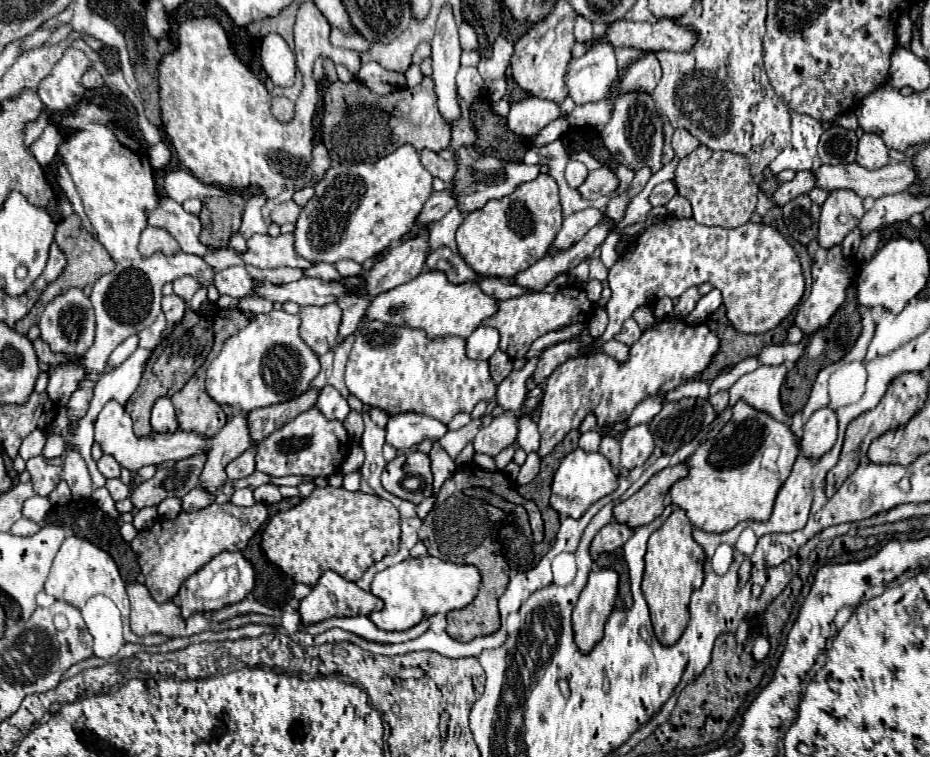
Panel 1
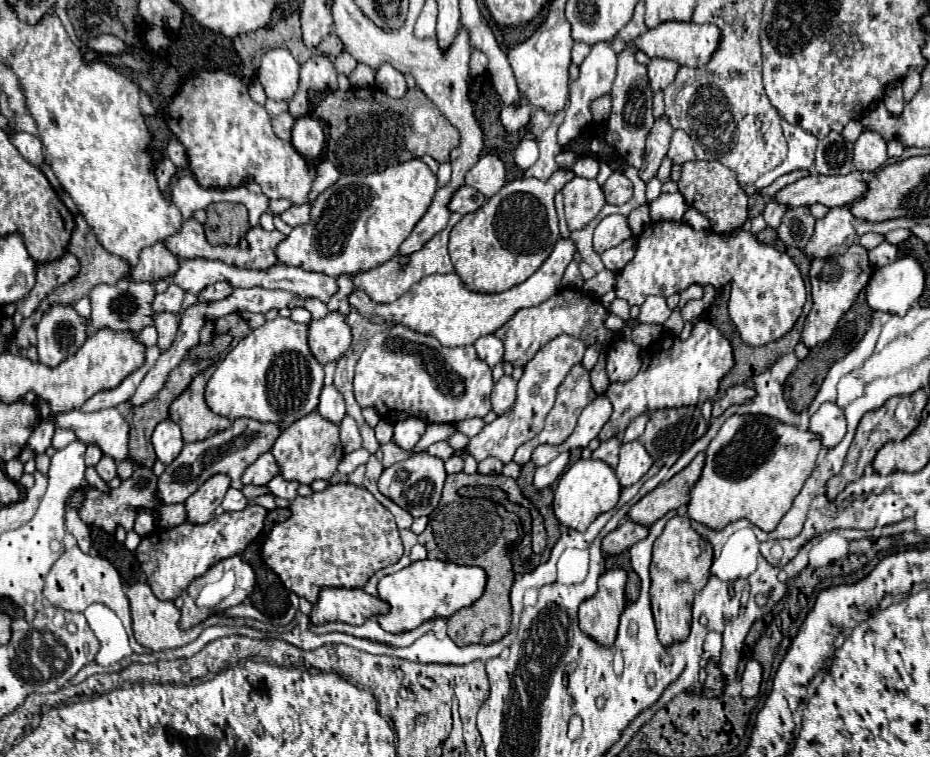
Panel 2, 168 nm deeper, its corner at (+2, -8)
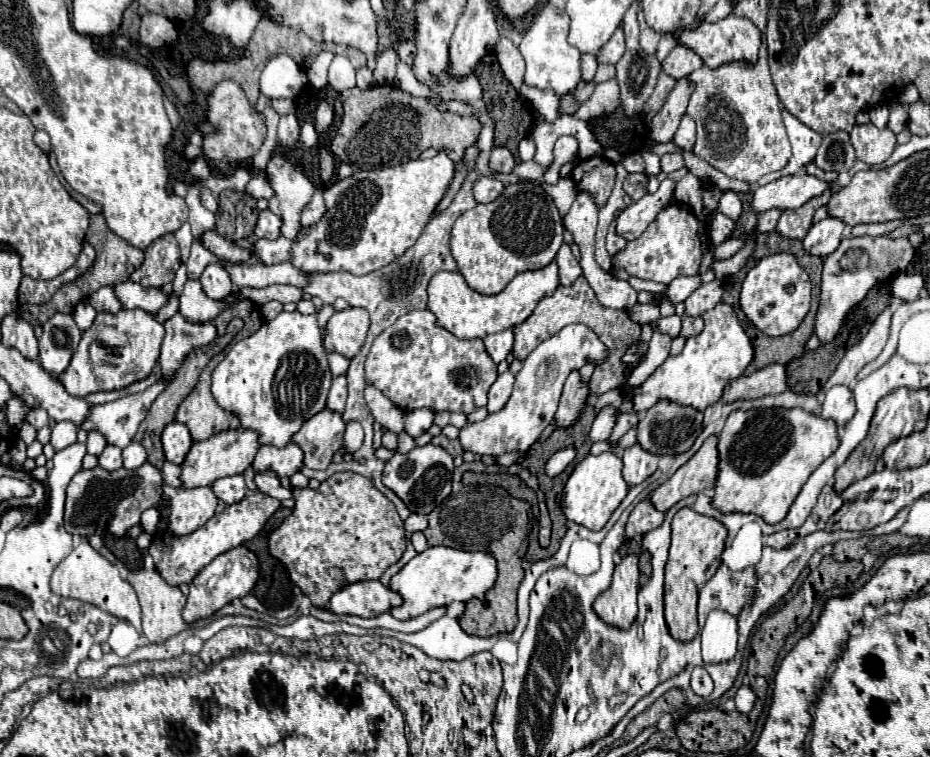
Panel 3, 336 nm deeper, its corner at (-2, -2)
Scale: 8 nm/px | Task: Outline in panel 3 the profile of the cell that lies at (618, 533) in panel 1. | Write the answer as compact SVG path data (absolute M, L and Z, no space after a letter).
M641 500L627 522L627 538L633 538L635 534L645 534L657 526L661 526L661 522L665 520L665 514L655 510L655 506L651 504L651 500Z

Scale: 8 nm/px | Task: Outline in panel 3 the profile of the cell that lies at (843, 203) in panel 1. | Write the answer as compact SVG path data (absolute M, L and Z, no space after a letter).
M829 216L809 228L807 236L803 238L803 248L813 256L825 258L831 252L835 252L835 248L839 246L843 230L845 230L845 224Z

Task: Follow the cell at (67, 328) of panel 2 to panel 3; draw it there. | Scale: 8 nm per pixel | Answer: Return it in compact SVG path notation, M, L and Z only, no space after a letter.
M55 314L43 326L43 336L39 338L39 362L41 366L57 378L63 374L71 362L71 356L81 340L81 330L77 328L71 314Z

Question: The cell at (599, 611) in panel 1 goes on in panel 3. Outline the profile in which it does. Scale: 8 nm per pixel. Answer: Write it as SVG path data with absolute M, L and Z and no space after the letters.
M629 554L617 564L611 586L597 596L593 610L609 626L627 630L637 618L637 592L639 592L637 556Z

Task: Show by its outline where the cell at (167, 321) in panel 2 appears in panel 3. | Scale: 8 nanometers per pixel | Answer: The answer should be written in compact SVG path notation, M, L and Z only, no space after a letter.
M175 314L165 322L165 340L161 346L159 368L161 376L169 382L175 378L187 354L197 346L207 346L217 336L217 330L211 322L191 324L181 314Z

